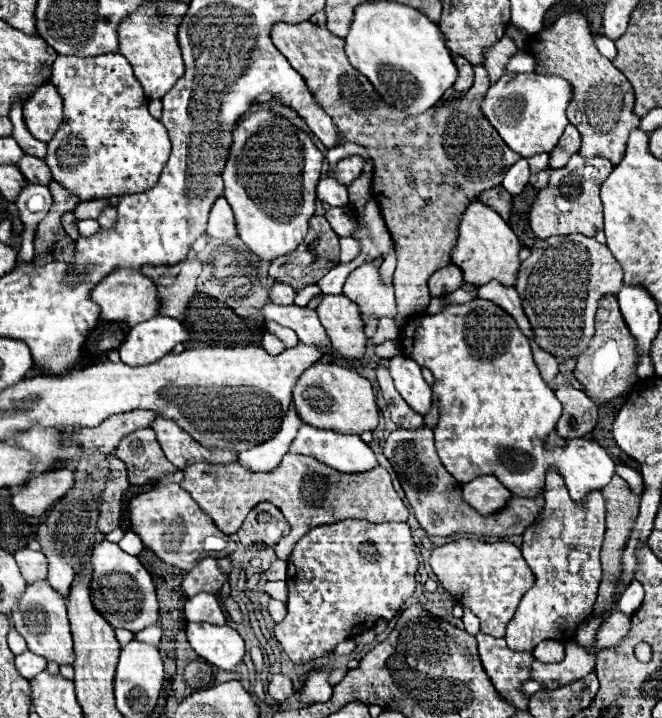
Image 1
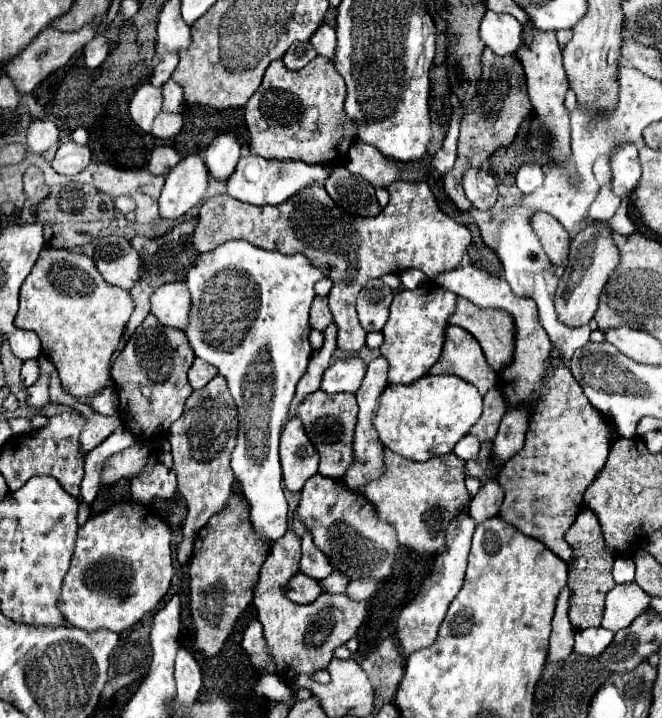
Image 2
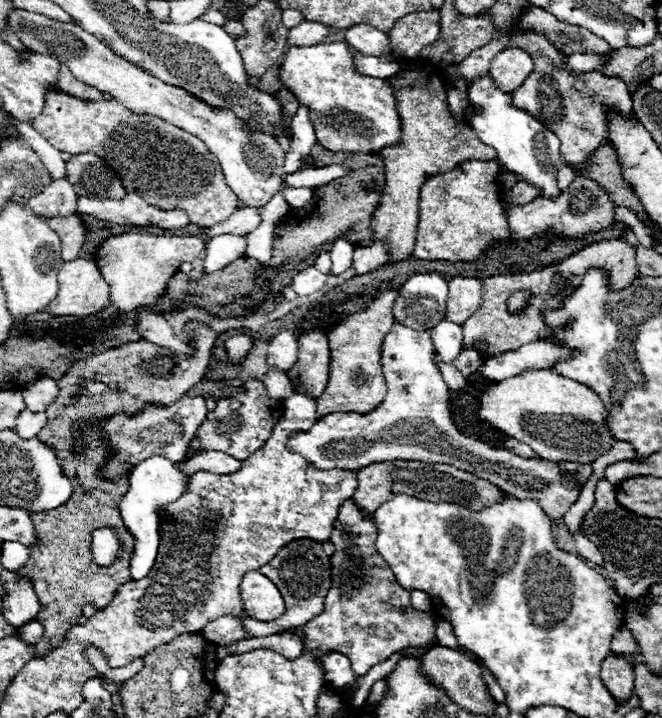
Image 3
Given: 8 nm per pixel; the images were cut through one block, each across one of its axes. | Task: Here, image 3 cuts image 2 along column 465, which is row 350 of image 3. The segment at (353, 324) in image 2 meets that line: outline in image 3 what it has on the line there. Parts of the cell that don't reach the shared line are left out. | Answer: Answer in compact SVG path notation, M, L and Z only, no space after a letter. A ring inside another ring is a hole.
M236 334L226 340L226 354L230 364L242 362L252 352L252 348L254 348L254 340L248 334Z

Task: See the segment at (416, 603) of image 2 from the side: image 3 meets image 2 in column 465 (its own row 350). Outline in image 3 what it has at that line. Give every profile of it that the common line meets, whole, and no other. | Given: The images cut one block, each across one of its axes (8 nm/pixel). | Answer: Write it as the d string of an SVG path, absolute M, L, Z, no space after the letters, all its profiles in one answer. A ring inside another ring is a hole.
M538 340L524 344L518 350L504 352L490 360L484 360L480 374L490 380L504 380L510 376L518 376L528 370L552 370L558 360L568 360L572 350L566 346L558 346L552 340Z

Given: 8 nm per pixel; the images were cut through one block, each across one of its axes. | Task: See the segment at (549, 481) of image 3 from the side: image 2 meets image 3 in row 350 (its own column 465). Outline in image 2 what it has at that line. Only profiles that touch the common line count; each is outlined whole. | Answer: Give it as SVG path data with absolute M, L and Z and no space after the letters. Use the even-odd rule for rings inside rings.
M458 376L418 378L412 384L388 384L380 396L380 406L374 414L374 428L384 446L396 454L424 462L432 456L442 456L454 450L472 424L482 416L482 396L478 390Z

